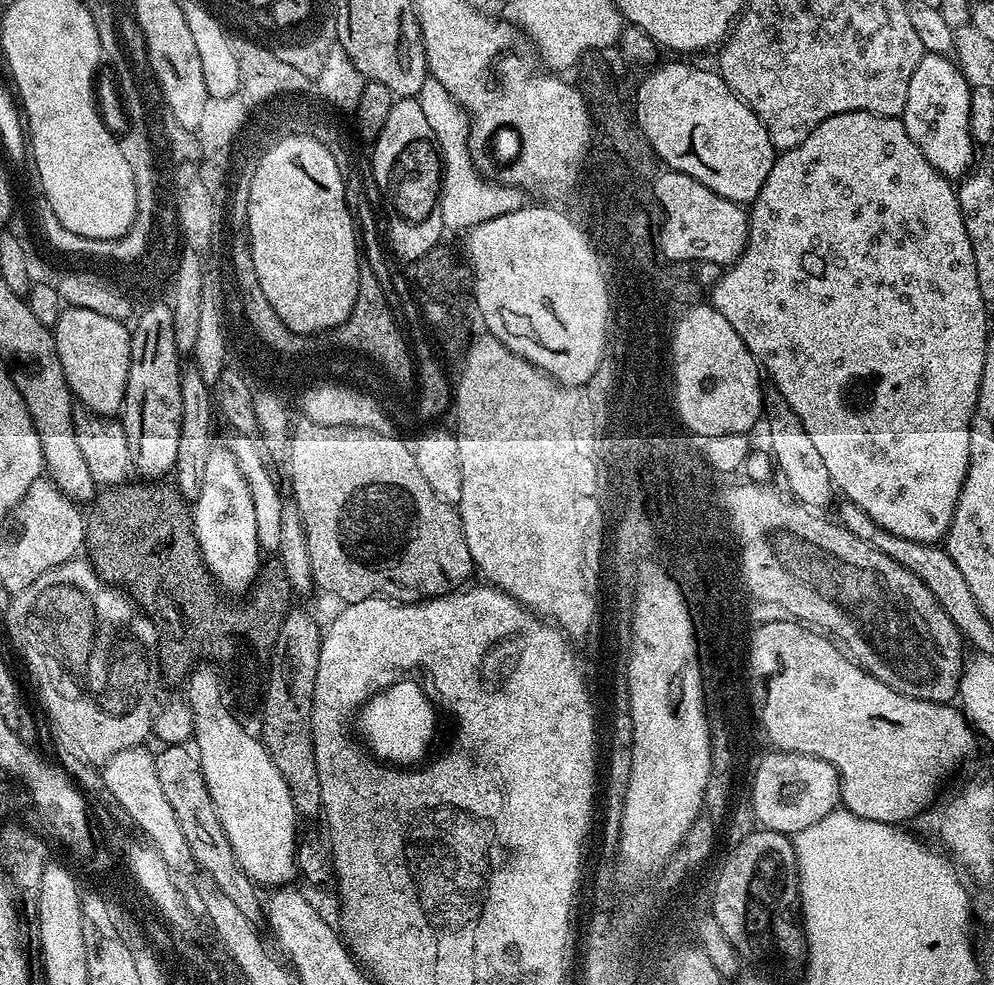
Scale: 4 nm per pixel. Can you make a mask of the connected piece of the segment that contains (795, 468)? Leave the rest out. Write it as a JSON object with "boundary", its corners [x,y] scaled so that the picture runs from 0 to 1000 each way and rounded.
{"boundary":[[[780,392],[774,393],[769,400],[769,418],[771,419],[771,430],[773,426],[773,451],[776,462],[779,464],[780,474],[784,482],[795,491],[799,497],[802,509],[818,518],[829,518],[829,515],[836,510],[839,505],[839,492],[835,485],[835,477],[831,477],[831,469],[819,453],[819,448],[815,446],[815,441],[811,441],[811,432],[795,416],[795,408],[787,404],[787,400]]]}

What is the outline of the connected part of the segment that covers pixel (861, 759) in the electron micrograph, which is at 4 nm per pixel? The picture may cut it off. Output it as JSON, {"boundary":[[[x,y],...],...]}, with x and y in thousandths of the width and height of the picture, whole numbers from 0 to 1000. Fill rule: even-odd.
{"boundary":[[[785,627],[789,629],[773,629],[770,634],[765,634],[757,642],[757,651],[752,651],[753,661],[757,664],[757,678],[759,680],[759,705],[765,707],[767,719],[763,722],[763,733],[769,738],[769,743],[773,746],[773,751],[777,754],[778,760],[786,763],[806,763],[827,770],[835,774],[835,778],[841,780],[845,787],[845,811],[848,819],[854,824],[863,826],[869,830],[875,830],[881,835],[891,835],[892,837],[908,838],[908,832],[916,834],[937,820],[944,806],[946,795],[957,786],[962,780],[965,772],[970,772],[982,759],[984,747],[980,742],[975,730],[970,726],[965,718],[957,714],[942,715],[938,711],[925,711],[915,709],[906,703],[900,703],[895,696],[891,696],[883,688],[879,688],[869,681],[860,670],[854,668],[832,645],[810,636],[806,630],[796,627]]]}

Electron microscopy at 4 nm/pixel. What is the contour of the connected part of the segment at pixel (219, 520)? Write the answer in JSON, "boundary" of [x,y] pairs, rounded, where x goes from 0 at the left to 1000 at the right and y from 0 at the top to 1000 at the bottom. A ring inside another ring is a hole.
{"boundary":[[[213,454],[211,465],[207,465],[207,482],[203,484],[203,502],[199,502],[193,516],[193,533],[205,574],[218,594],[226,602],[248,602],[262,584],[264,557],[260,550],[260,533],[256,530],[252,493],[247,493],[247,485],[228,454]]]}

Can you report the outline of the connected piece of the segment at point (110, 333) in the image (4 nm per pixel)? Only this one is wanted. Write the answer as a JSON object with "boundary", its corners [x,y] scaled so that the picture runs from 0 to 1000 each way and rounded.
{"boundary":[[[65,312],[54,334],[56,358],[73,403],[100,422],[116,423],[125,413],[133,342],[128,328],[95,319],[90,313]]]}

